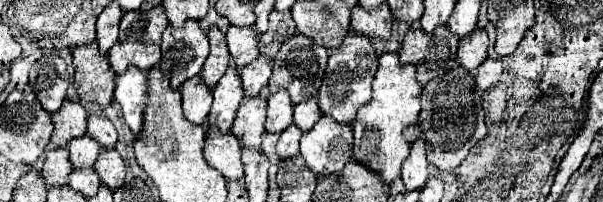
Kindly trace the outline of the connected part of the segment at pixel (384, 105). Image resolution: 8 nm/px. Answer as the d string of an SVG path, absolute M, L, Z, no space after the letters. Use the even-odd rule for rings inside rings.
M384 53L378 59L378 71L372 85L372 101L360 109L352 123L354 129L354 161L374 171L382 183L392 185L400 175L402 163L408 159L410 145L404 141L402 131L418 123L420 113L420 85L414 79L414 65L402 65L396 53Z

